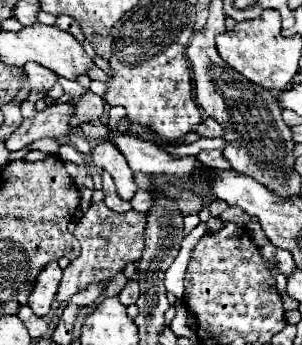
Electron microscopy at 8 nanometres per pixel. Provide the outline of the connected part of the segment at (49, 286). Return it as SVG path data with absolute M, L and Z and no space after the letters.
M49 262L41 276L37 276L37 284L27 300L27 306L31 306L31 310L37 314L37 316L47 316L49 310L51 310L51 302L57 294L57 288L59 288L59 282L61 282L61 268L57 262Z

